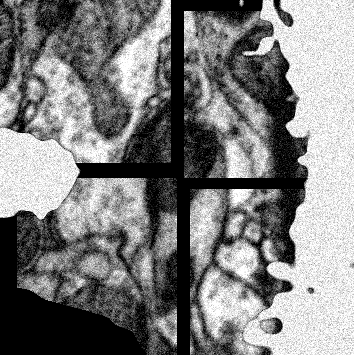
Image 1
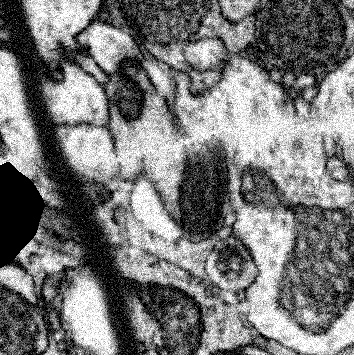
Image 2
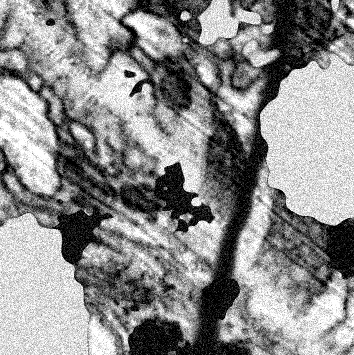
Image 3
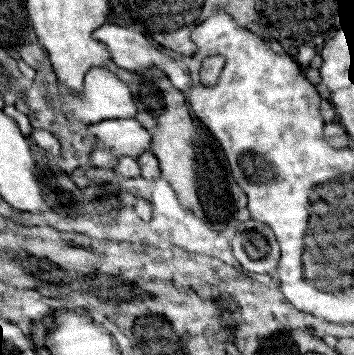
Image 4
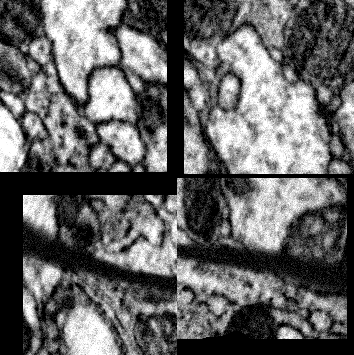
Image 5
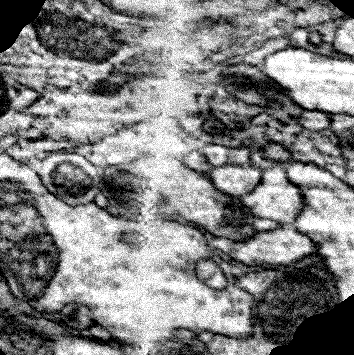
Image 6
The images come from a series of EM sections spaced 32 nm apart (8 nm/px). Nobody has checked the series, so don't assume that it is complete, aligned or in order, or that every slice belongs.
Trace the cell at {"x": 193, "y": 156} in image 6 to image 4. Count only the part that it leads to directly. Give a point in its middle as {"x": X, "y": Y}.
{"x": 149, "y": 164}

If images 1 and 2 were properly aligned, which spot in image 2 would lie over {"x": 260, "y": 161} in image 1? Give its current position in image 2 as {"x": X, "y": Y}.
{"x": 136, "y": 232}

